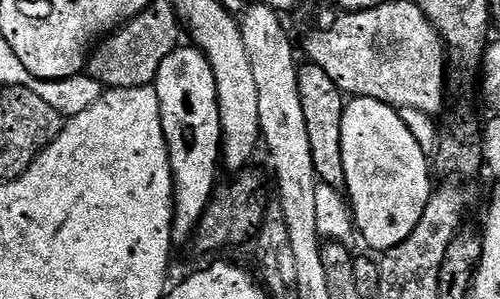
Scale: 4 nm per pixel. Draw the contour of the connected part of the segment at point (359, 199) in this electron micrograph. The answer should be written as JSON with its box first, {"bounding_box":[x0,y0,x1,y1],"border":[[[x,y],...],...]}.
{"bounding_box":[342,97,434,251],"border":[[[353,97],[345,104],[342,115],[342,164],[346,167],[344,189],[359,240],[379,251],[397,249],[414,227],[418,227],[418,219],[422,219],[422,211],[426,211],[432,198],[434,173],[430,168],[429,154],[422,151],[418,139],[410,135],[410,127],[406,127],[403,116],[393,106],[378,99]]]}

